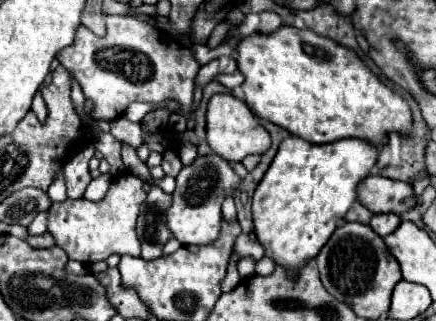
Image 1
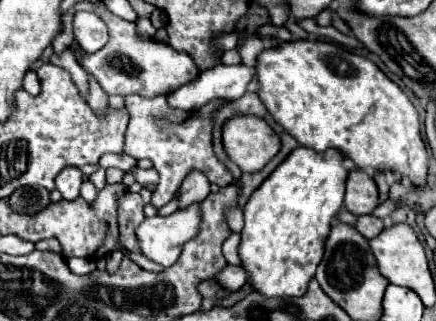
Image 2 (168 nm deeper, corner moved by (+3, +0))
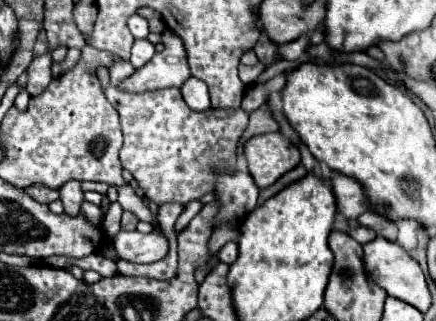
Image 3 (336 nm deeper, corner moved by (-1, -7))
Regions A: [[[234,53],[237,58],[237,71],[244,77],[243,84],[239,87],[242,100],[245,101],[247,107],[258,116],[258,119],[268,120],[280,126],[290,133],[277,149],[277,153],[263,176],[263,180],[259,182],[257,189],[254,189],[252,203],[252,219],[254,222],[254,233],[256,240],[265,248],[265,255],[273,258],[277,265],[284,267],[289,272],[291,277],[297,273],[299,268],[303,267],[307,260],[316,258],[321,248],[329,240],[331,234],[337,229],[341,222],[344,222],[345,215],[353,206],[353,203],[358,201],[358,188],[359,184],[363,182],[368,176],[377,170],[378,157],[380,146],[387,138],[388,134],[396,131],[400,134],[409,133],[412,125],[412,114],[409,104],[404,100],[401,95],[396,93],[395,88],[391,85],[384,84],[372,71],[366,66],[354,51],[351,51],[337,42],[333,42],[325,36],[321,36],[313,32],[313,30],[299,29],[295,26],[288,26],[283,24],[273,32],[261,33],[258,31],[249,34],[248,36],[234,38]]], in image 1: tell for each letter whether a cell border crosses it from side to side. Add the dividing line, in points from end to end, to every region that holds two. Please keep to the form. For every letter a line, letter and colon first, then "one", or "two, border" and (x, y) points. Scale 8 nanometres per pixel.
A: two, border (290, 134), (317, 144), (342, 137), (358, 137), (379, 146)

